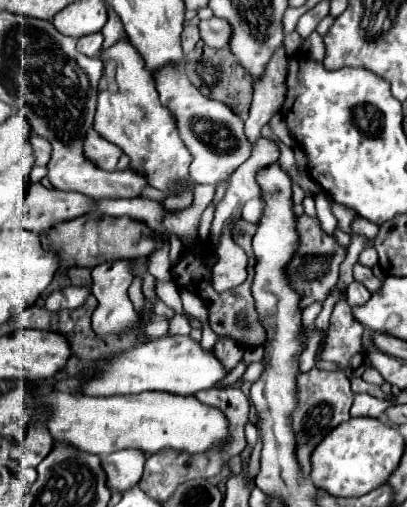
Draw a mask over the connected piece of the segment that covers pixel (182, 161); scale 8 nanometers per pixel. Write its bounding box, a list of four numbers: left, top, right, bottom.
[94,40,192,196]

